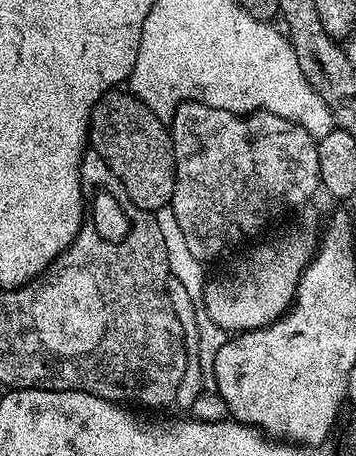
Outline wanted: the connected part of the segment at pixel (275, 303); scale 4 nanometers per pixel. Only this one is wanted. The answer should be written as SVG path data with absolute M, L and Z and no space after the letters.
M306 226L295 234L286 234L275 242L266 242L254 250L247 266L238 266L227 278L214 278L200 296L208 316L227 332L255 330L281 318L294 304L294 297L310 259L320 242L319 231Z

